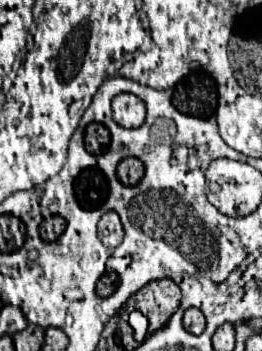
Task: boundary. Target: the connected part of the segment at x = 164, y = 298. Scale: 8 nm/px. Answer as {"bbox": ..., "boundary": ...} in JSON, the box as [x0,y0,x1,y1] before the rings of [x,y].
{"bbox":[123,280,181,334],"boundary":[[[153,280],[127,300],[127,304],[123,306],[123,318],[129,316],[129,312],[139,310],[143,316],[147,316],[151,334],[175,314],[175,310],[179,308],[179,300],[181,290],[173,280]]]}

